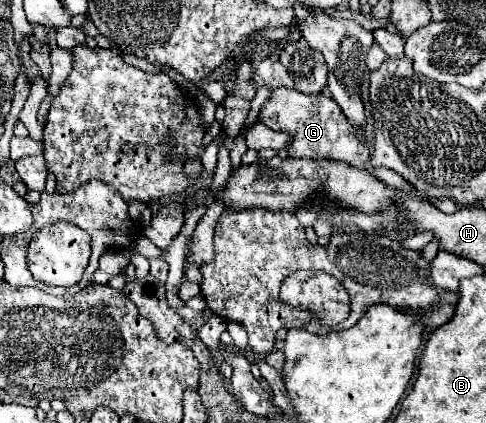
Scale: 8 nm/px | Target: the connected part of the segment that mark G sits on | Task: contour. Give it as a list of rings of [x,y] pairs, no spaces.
[[[285,88],[273,90],[273,96],[259,112],[259,122],[273,130],[285,130],[287,134],[293,134],[293,142],[287,146],[287,152],[293,158],[333,158],[363,170],[371,156],[369,144],[355,136],[355,128],[349,124],[337,102],[333,102],[333,98],[325,98],[323,94],[303,94],[299,90]]]

